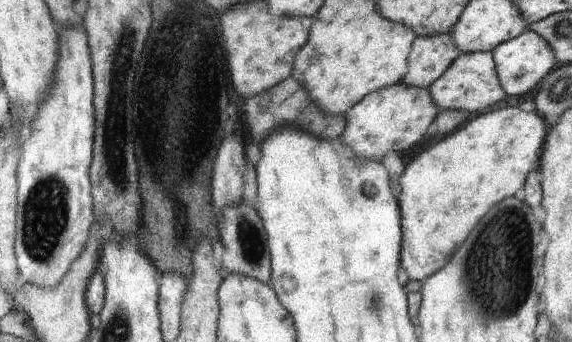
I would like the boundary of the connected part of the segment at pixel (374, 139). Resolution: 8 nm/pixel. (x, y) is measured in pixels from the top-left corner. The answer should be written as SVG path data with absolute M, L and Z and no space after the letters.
M395 83L391 87L380 88L379 91L365 95L345 114L347 130L340 136L341 142L348 144L366 161L381 161L387 152L401 154L401 150L407 150L407 146L415 146L435 120L437 110L439 107L433 100L429 87Z

